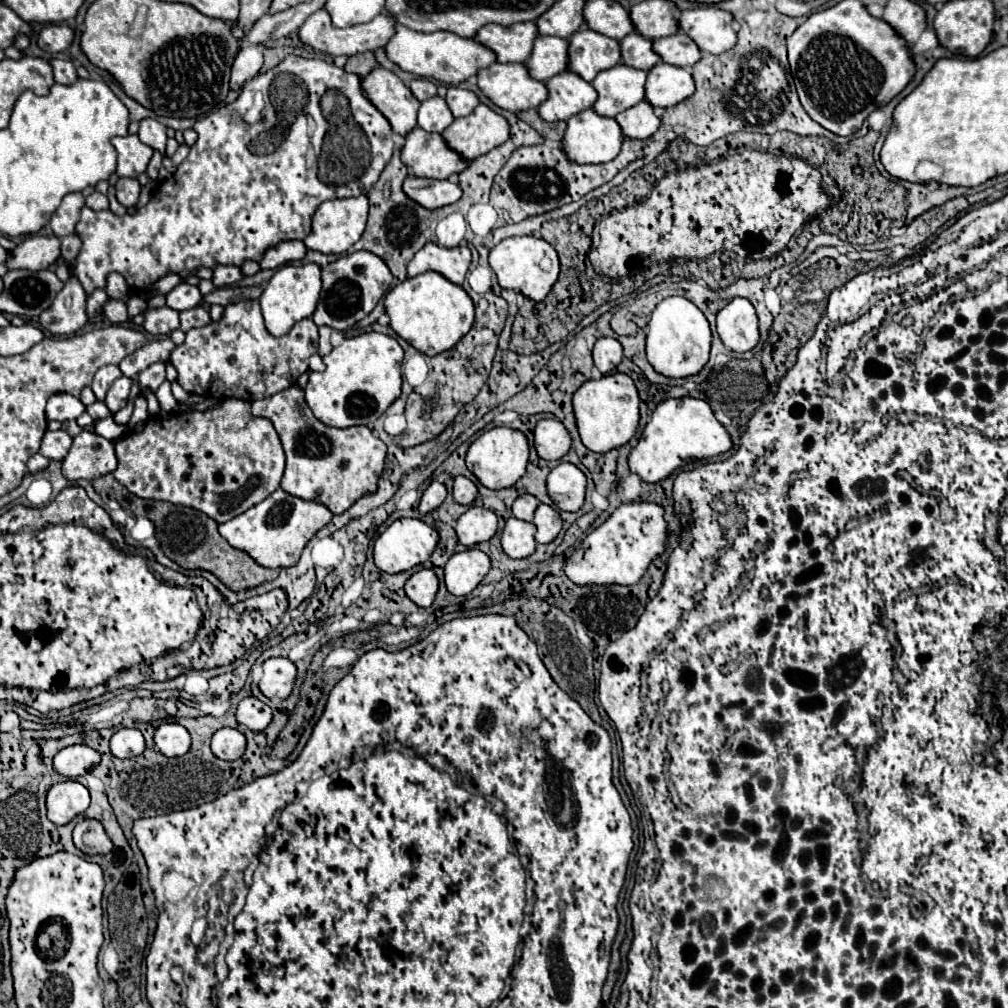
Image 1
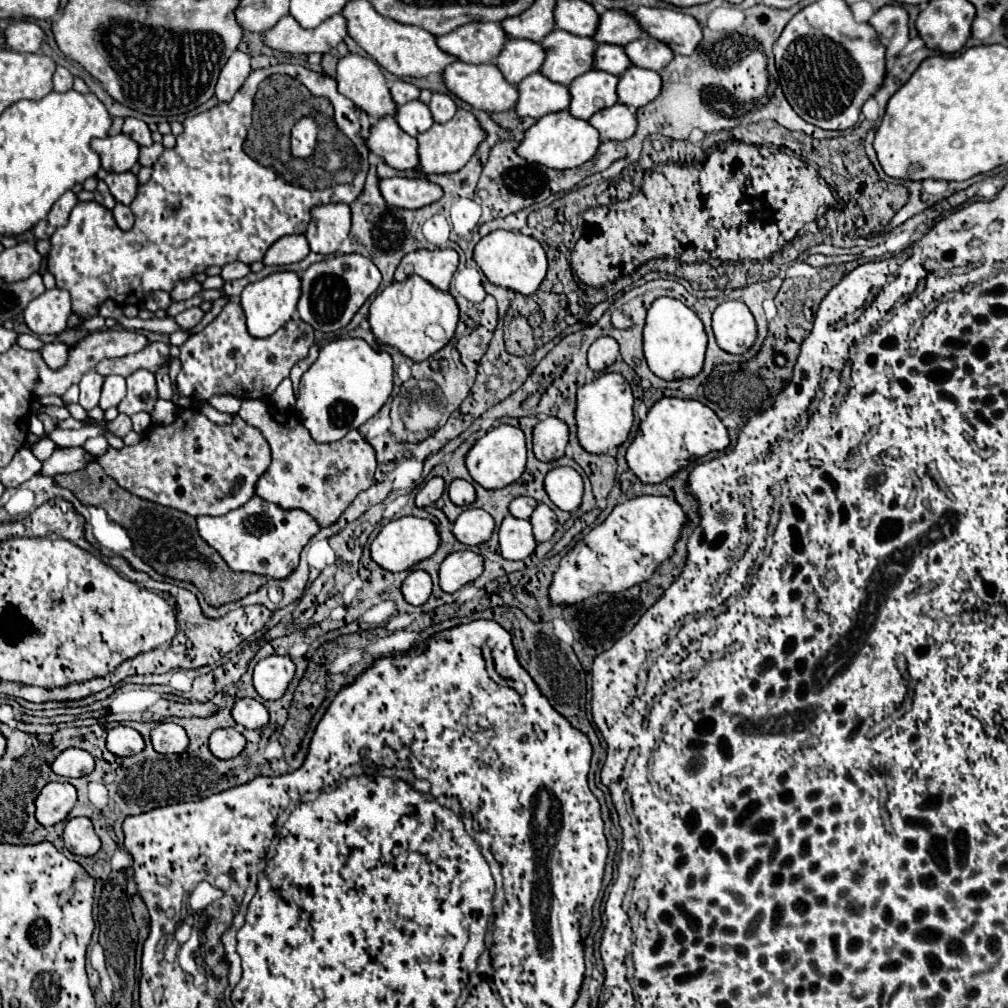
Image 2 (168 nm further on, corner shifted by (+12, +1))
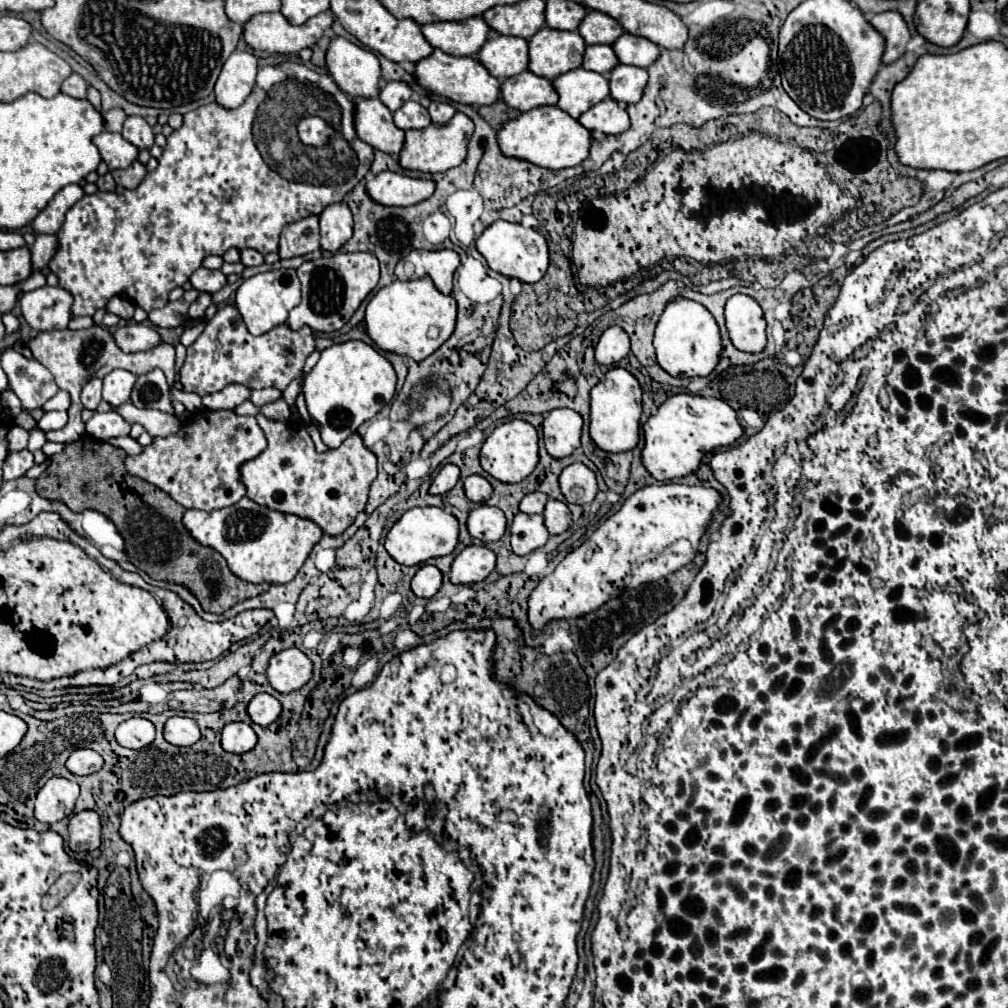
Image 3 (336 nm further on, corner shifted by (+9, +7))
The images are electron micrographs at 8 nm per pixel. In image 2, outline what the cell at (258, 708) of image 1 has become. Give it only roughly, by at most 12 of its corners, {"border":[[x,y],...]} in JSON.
{"border":[[253,698],[233,708],[237,724],[257,730],[269,722],[269,712]]}

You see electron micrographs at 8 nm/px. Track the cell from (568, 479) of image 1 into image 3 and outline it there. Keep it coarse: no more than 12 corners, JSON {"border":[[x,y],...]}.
{"border":[[574,462],[560,474],[568,504],[590,504],[598,484],[590,468]]}

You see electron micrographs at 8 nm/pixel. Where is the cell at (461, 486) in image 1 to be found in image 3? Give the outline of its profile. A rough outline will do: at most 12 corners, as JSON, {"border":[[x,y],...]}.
{"border":[[468,476],[464,492],[468,500],[482,504],[492,486],[482,476]]}

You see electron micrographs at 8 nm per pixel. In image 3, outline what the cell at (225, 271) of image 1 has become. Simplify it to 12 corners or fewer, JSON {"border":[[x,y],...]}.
{"border":[[242,250],[244,266],[260,266],[264,256],[256,250]]}

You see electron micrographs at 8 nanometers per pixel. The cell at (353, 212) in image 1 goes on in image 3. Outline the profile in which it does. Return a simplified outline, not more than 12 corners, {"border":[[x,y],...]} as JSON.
{"border":[[342,202],[320,214],[320,246],[336,252],[352,236]]}

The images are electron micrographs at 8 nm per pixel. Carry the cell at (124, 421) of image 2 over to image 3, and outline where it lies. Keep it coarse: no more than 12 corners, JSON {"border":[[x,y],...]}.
{"border":[[96,412],[86,432],[98,440],[128,436],[130,424],[116,412]]}

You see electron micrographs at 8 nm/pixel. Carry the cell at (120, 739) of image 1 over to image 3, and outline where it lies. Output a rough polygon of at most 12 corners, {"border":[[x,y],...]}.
{"border":[[134,716],[116,728],[116,742],[140,750],[154,740],[154,724]]}

